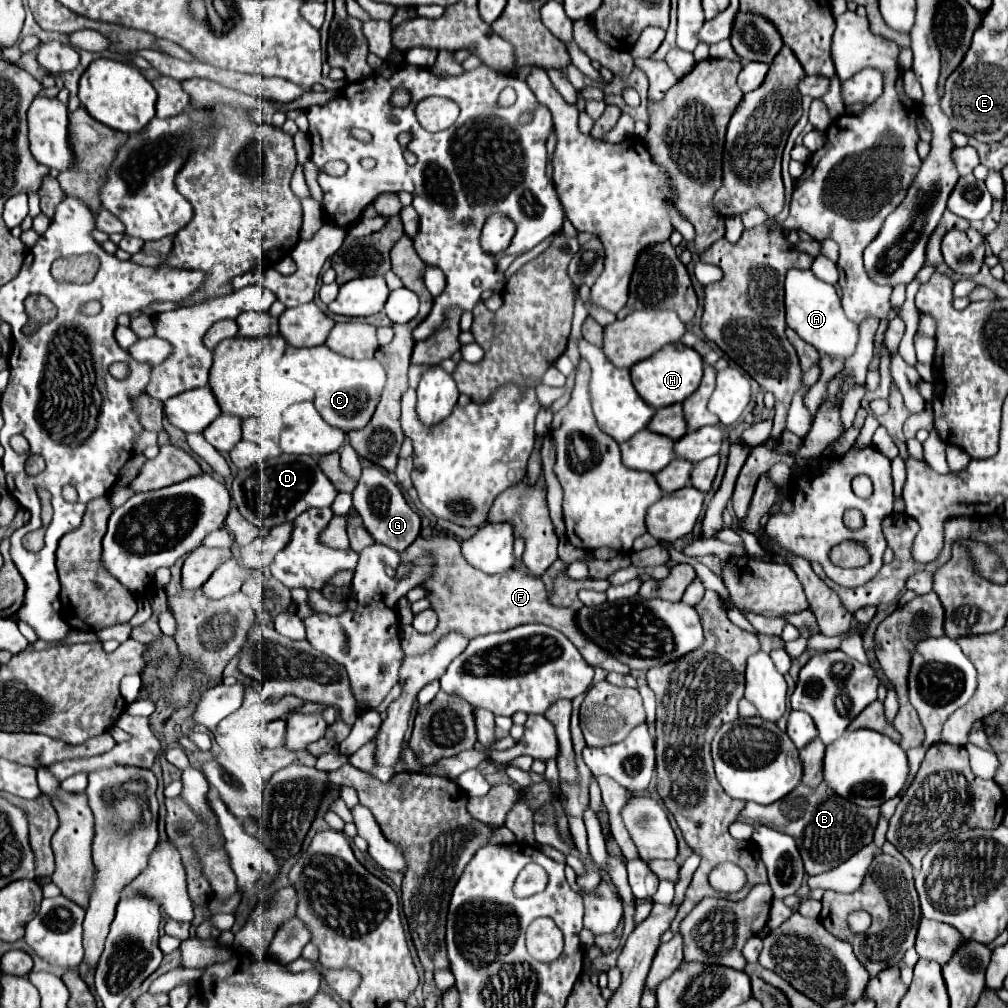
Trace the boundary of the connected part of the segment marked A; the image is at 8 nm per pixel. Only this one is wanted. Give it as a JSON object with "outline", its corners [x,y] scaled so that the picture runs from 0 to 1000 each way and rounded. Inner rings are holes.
{"outline":[[[786,266],[780,272],[778,278],[778,290],[780,290],[780,321],[790,327],[790,331],[806,341],[812,349],[823,351],[827,355],[841,355],[847,351],[849,339],[851,339],[851,323],[843,319],[835,308],[833,296],[829,292],[829,286],[821,280],[815,280],[808,274],[806,268],[794,268]]]}

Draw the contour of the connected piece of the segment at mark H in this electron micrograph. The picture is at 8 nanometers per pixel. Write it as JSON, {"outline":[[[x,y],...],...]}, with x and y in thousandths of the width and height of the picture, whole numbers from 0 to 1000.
{"outline":[[[667,339],[655,345],[645,355],[629,361],[625,365],[625,371],[627,371],[627,379],[635,395],[643,403],[653,407],[653,405],[659,405],[671,399],[679,399],[685,391],[692,387],[694,377],[696,377],[696,353],[688,345],[679,343],[677,339]]]}

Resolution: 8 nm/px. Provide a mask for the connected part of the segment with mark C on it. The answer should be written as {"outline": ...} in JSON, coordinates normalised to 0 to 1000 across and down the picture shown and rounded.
{"outline":[[[286,343],[276,359],[276,367],[286,375],[292,375],[310,385],[313,391],[312,403],[317,409],[317,413],[323,415],[325,421],[335,423],[341,429],[357,427],[367,419],[383,379],[383,369],[371,355],[349,357],[329,349],[325,343],[313,343],[313,345]]]}

